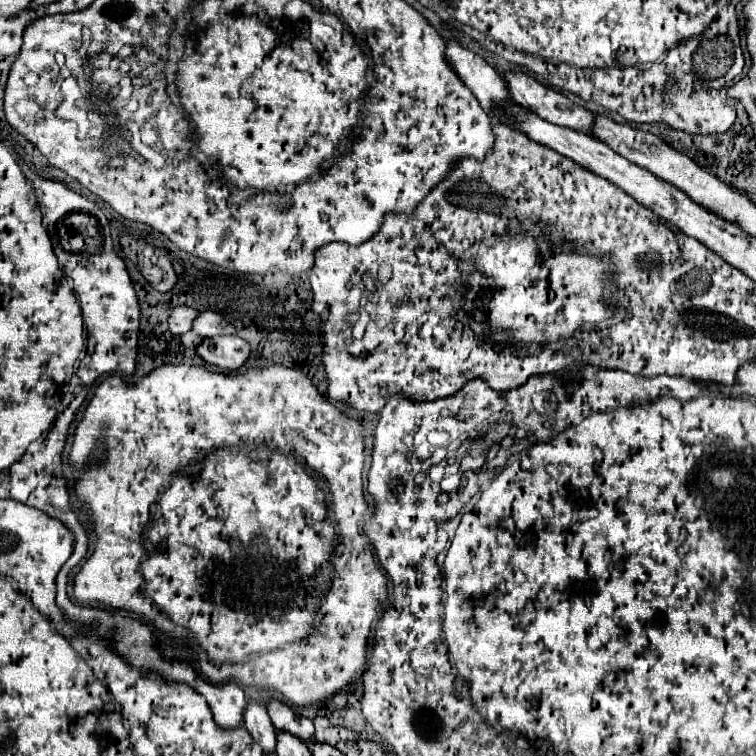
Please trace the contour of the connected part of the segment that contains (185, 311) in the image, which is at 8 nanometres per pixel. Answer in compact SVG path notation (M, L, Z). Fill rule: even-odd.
M178 306L178 308L172 308L170 318L168 318L170 332L172 332L174 336L186 334L188 330L192 330L194 318L198 318L198 310L194 310L194 308L190 308L190 306Z

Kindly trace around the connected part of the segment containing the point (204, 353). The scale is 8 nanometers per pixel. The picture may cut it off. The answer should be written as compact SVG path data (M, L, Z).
M238 336L208 338L198 346L198 356L224 370L240 370L250 358L250 344Z

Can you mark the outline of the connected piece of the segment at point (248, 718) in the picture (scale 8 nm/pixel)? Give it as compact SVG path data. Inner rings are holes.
M248 702L244 712L244 726L250 736L262 746L264 752L274 752L276 748L276 728L270 722L270 716L264 706L256 702Z

